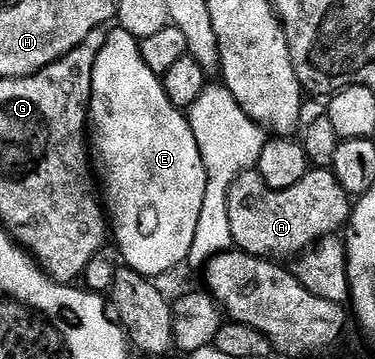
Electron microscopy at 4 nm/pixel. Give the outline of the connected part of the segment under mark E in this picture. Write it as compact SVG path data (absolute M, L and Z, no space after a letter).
M117 26L111 27L106 32L106 41L96 58L96 66L92 70L92 94L88 109L88 148L92 153L92 172L100 185L104 211L108 217L109 227L112 229L112 240L125 267L136 270L142 276L159 278L158 276L164 275L165 272L172 271L177 264L185 265L192 247L192 238L196 235L196 226L200 222L200 210L204 207L206 171L204 162L200 158L200 146L196 146L196 138L192 134L189 119L184 115L183 109L172 106L168 94L164 94L164 86L160 77L152 70L148 70L148 62L144 62L142 46L138 37L128 34L128 30Z

